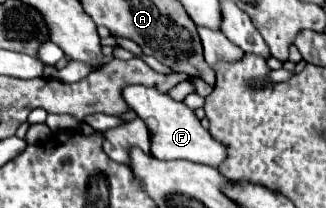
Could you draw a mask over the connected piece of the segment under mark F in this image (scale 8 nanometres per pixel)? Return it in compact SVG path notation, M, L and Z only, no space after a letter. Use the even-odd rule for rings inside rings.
M127 86L123 90L125 102L137 112L137 116L147 124L153 148L151 154L159 160L189 160L197 164L207 164L207 166L221 166L227 158L227 148L223 142L215 140L209 130L201 126L201 120L195 116L191 108L187 108L181 102L175 102L169 94L161 94L155 88L145 88L145 86Z

